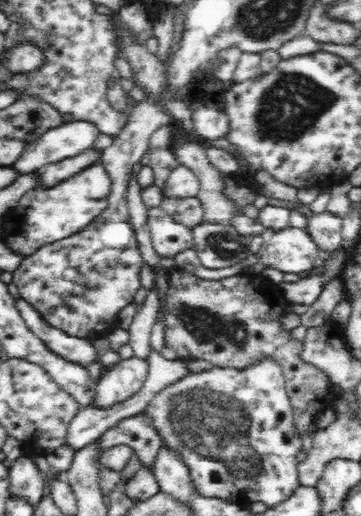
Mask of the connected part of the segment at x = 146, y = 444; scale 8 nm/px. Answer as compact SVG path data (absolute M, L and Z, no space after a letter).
M142 410L134 416L120 420L116 426L100 435L102 452L114 445L132 447L142 466L153 470L153 462L162 446L162 437L154 429L148 411Z

